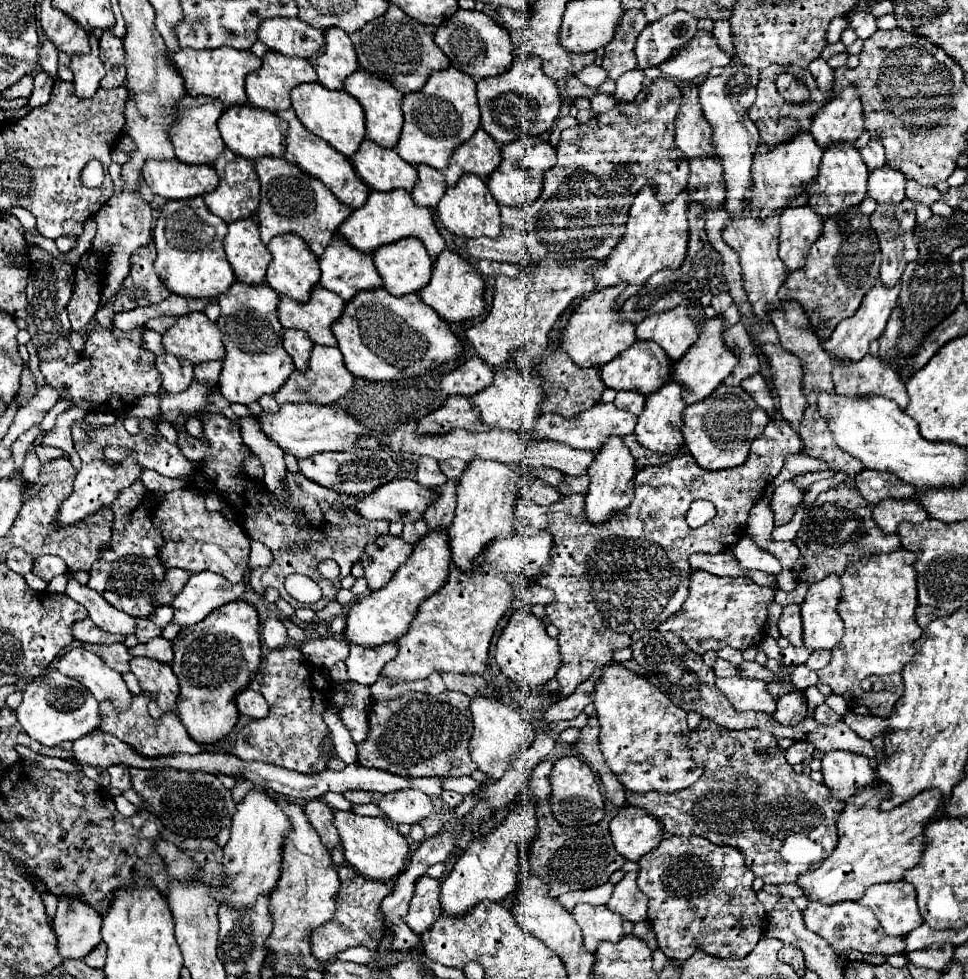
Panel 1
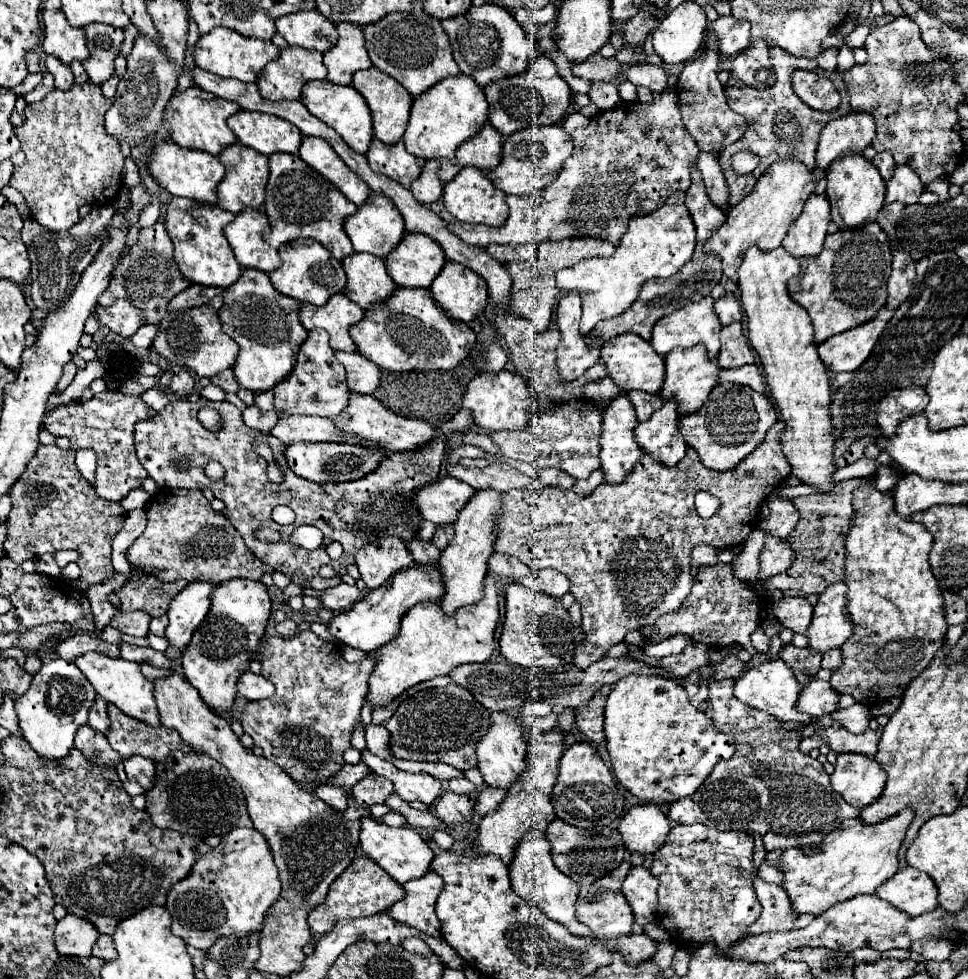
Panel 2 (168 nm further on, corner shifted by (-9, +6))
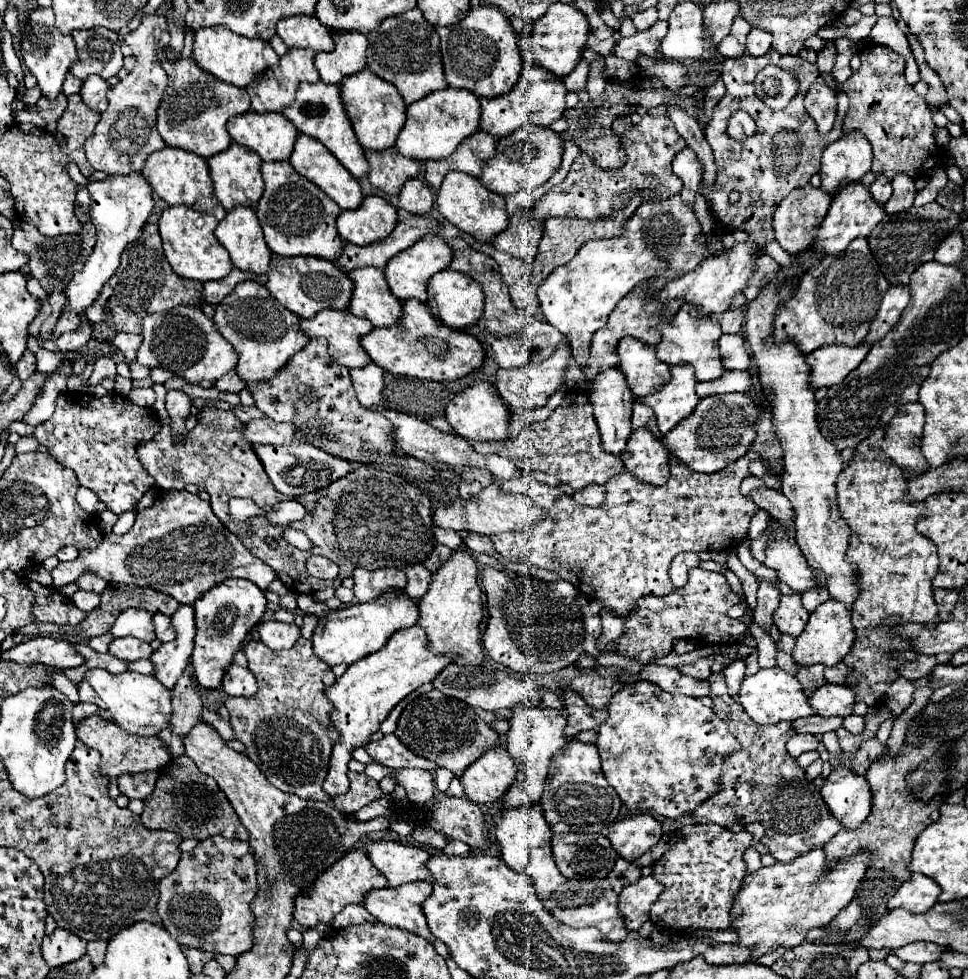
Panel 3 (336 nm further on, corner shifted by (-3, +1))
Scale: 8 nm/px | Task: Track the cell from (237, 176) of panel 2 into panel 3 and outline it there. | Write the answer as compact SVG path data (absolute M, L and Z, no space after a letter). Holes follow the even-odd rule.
M232 143L230 149L226 149L226 151L218 153L218 155L214 155L214 157L210 157L208 165L210 165L212 181L214 181L214 197L220 201L220 205L226 211L234 209L236 205L256 207L256 201L264 193L264 179L262 179L262 173L260 173L262 159L252 149L246 149L242 145Z

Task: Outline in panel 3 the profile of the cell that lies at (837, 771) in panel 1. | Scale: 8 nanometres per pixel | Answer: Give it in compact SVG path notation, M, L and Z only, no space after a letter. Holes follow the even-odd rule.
M844 765L832 769L820 793L830 807L830 813L842 823L842 827L854 829L870 813L872 797L868 781L862 775L854 775Z

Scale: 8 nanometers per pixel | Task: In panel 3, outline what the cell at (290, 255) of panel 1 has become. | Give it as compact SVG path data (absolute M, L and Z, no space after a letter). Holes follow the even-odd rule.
M272 255L272 271L266 273L266 289L292 313L302 319L314 317L322 309L346 309L352 295L352 281L330 261L318 257Z

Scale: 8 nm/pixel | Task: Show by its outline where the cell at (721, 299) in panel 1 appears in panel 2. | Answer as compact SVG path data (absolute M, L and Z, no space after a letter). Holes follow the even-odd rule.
M726 294L722 298L718 298L714 302L714 310L720 318L720 322L724 326L732 324L732 322L740 322L744 318L744 312L742 312L742 306L740 306L740 300L734 296L734 294Z

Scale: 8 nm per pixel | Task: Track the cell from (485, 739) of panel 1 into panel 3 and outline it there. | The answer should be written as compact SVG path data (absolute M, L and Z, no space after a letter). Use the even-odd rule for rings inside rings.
M504 747L486 749L460 777L464 791L474 803L494 803L512 785L518 775L516 761Z

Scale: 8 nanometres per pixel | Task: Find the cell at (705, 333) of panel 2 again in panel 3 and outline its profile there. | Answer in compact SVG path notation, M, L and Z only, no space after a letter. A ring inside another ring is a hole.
M682 305L670 317L660 315L658 333L662 335L662 341L656 345L656 355L660 361L664 361L668 365L690 363L696 369L698 381L712 381L724 373L720 353L718 353L718 339L720 339L722 331L720 331L720 325L716 321L712 321L710 317L694 317L692 309L688 305Z

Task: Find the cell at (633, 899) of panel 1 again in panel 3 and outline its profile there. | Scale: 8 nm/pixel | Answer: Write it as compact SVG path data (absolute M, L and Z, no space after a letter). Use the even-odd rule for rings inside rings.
M640 877L634 885L626 885L620 893L620 911L626 919L626 927L638 931L642 923L650 919L650 907L662 893L662 885L654 877Z

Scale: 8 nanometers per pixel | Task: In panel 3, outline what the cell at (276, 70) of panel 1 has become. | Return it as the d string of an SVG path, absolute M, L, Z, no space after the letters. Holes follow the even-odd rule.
M288 49L284 57L280 57L280 63L276 67L270 67L262 71L248 87L248 95L252 99L252 109L256 113L268 113L268 111L284 111L288 105L294 103L296 91L300 83L316 83L318 71L314 67L314 51L312 49Z

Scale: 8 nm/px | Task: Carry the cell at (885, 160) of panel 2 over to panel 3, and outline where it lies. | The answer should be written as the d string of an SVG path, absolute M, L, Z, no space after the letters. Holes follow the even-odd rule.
M878 175L876 177L876 181L870 185L870 193L872 193L872 197L878 201L878 203L886 203L888 199L890 199L890 195L892 195L892 185L890 185L890 181L886 179L886 175Z

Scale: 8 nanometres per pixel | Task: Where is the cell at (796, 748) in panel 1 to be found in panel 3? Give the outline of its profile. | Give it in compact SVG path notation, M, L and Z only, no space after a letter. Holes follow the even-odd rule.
M796 735L788 741L788 751L792 757L800 757L806 751L814 751L818 747L818 737L816 735Z

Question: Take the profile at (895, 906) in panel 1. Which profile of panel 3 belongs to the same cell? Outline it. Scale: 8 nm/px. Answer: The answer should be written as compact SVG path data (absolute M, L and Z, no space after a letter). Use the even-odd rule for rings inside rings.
M912 873L908 881L900 885L896 895L888 901L888 909L902 907L910 913L926 913L940 895L940 887L922 873Z

